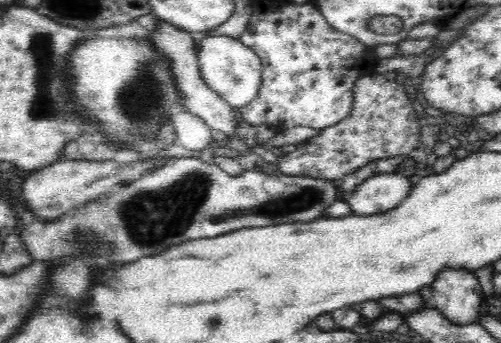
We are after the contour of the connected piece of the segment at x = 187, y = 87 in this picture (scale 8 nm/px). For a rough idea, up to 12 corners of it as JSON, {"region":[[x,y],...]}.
{"region":[[160,20],[183,110],[235,140],[238,114],[202,78],[190,32]]}

